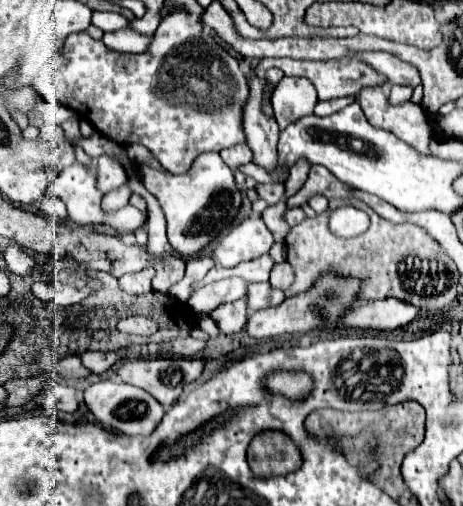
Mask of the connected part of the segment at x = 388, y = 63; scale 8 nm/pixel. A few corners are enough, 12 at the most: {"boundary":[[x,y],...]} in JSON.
{"boundary":[[386,52],[356,54],[390,84],[418,86],[418,70]]}

